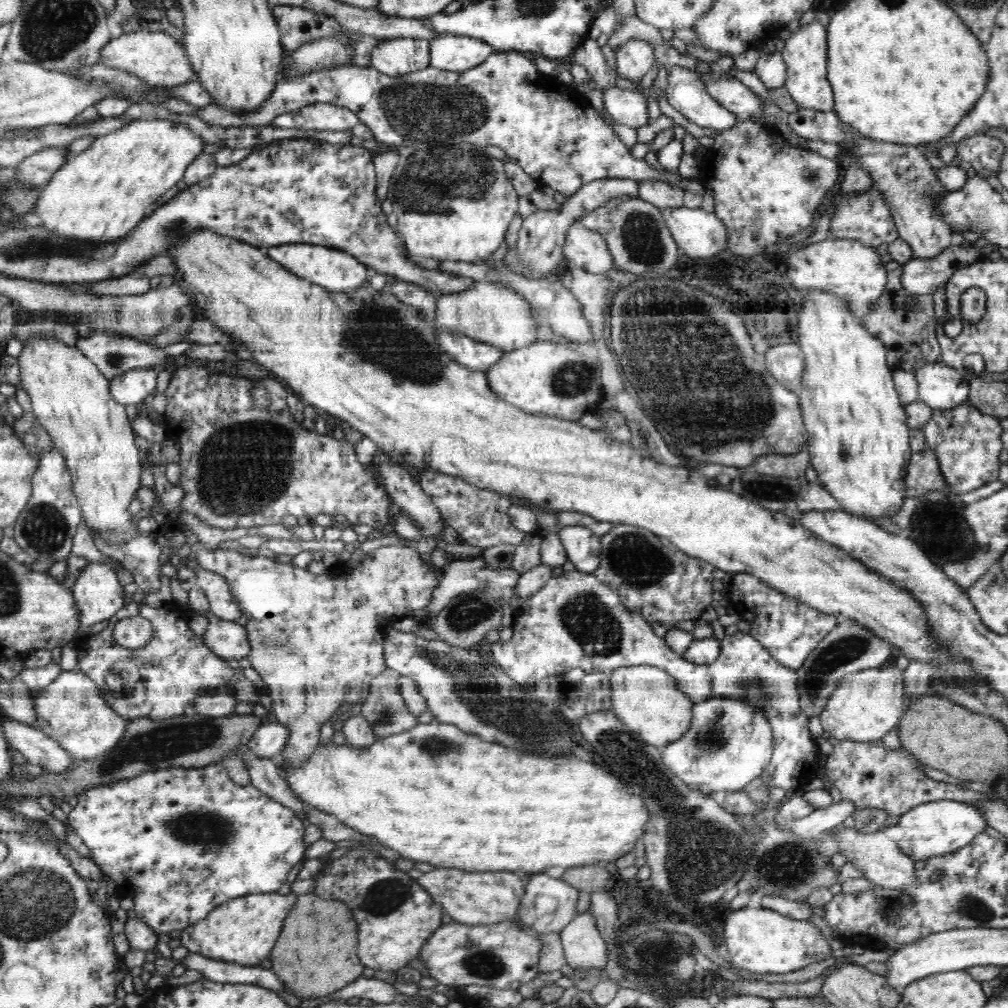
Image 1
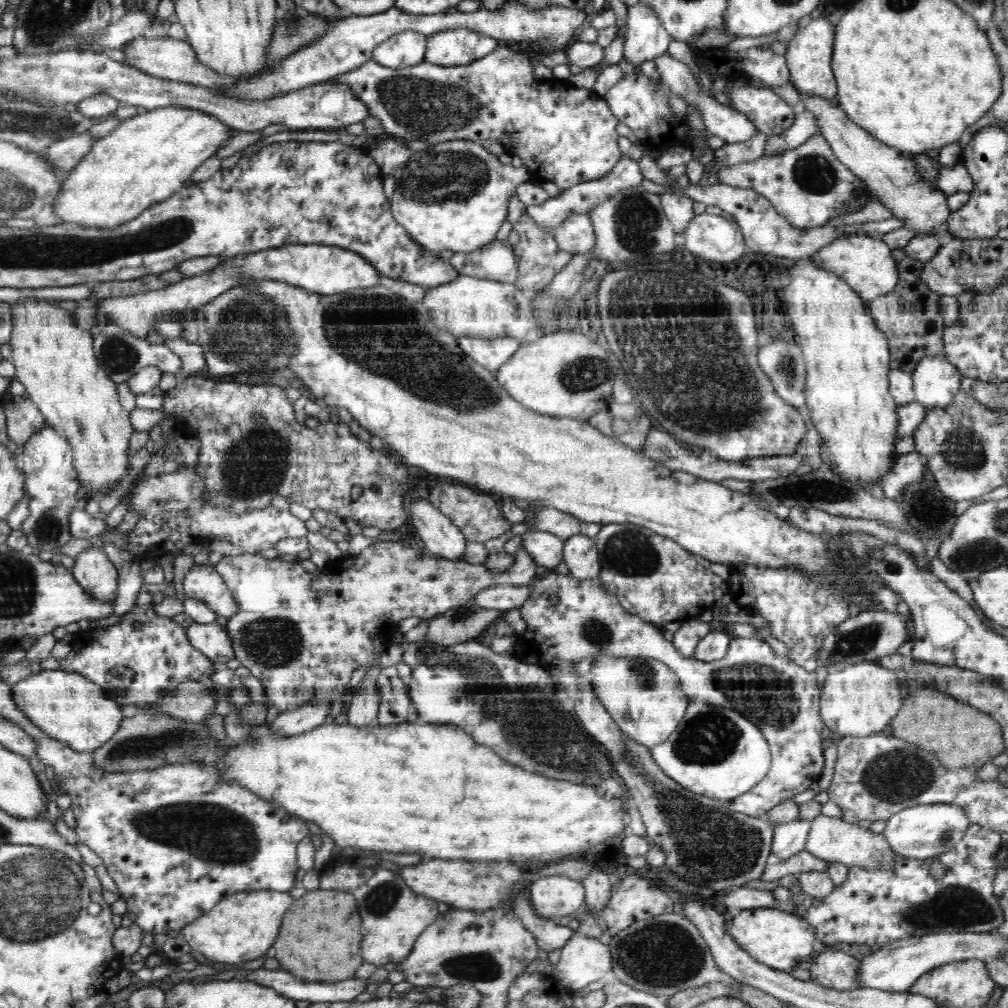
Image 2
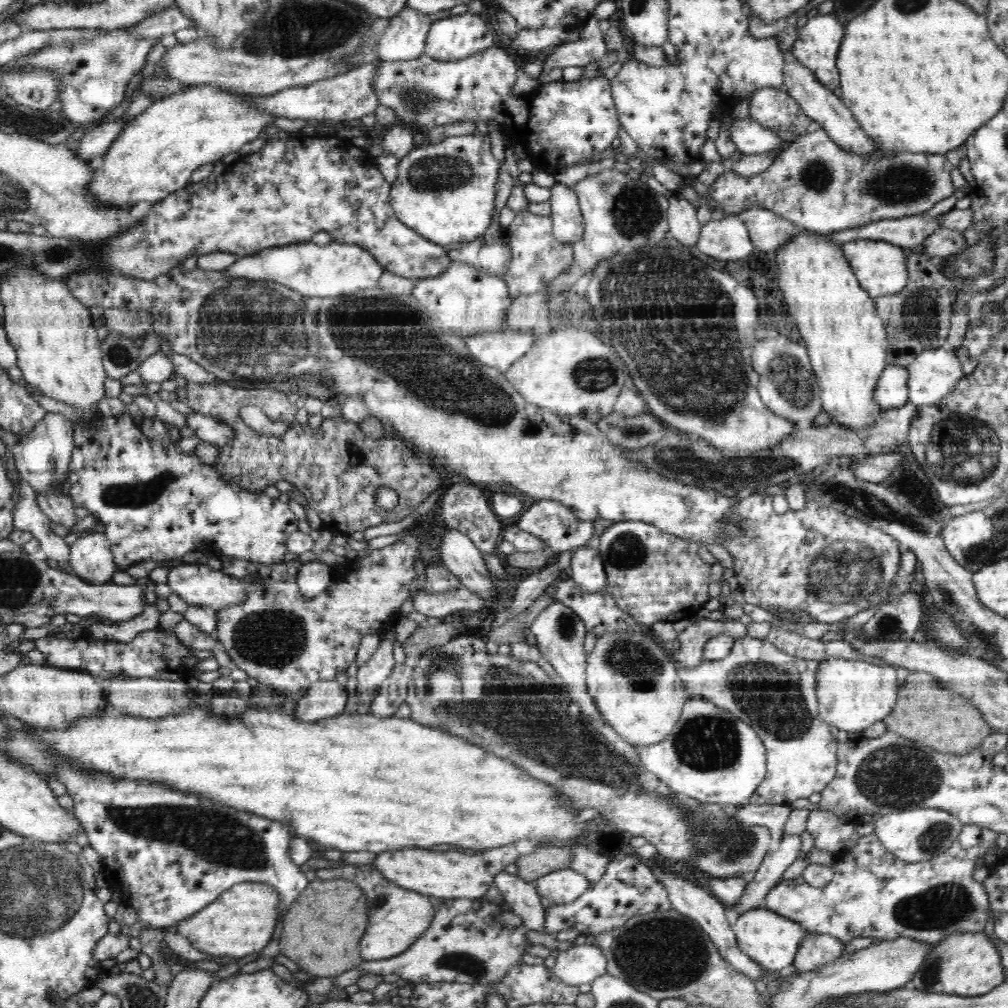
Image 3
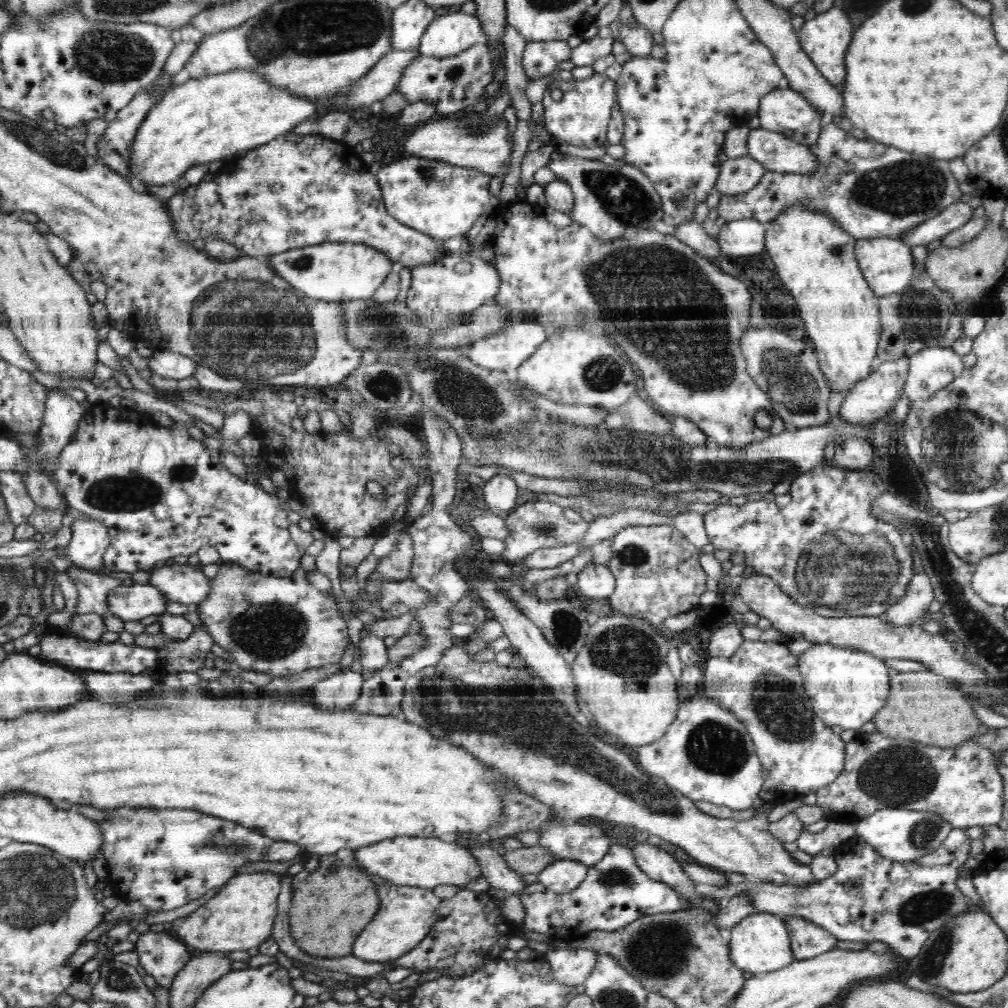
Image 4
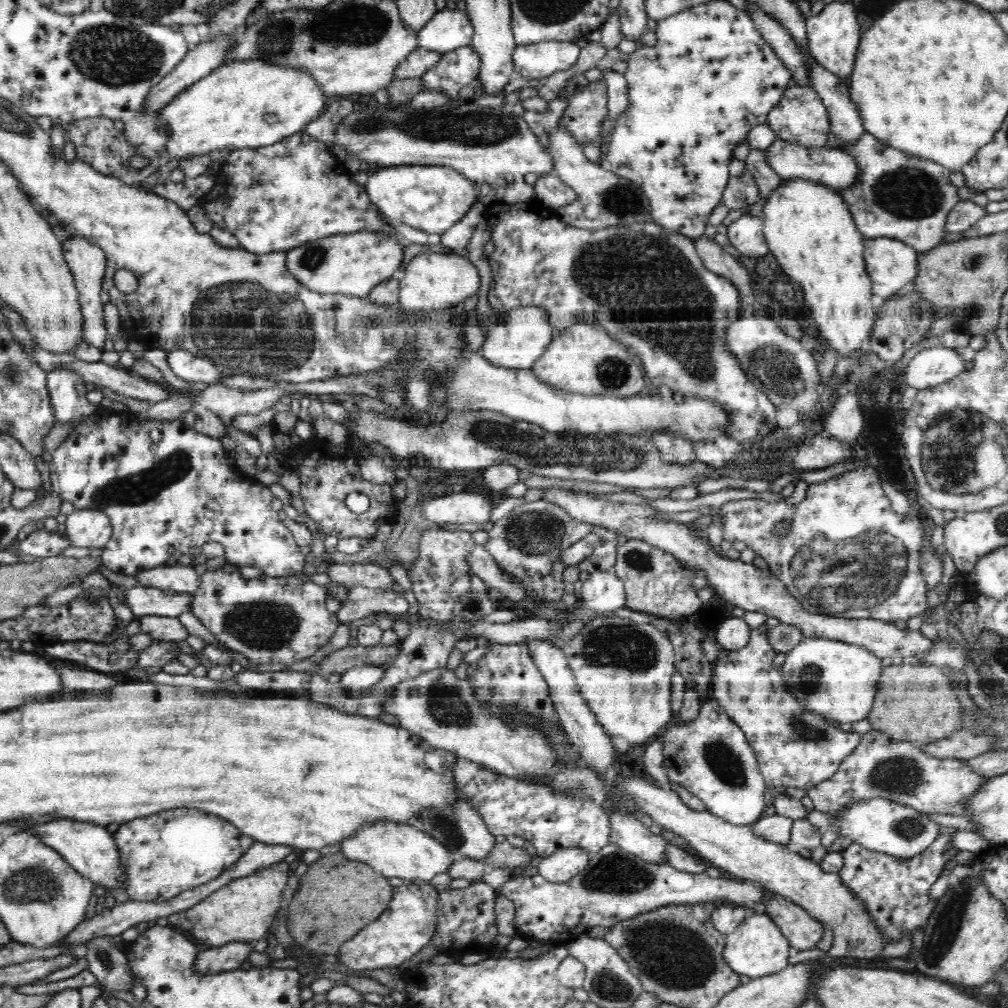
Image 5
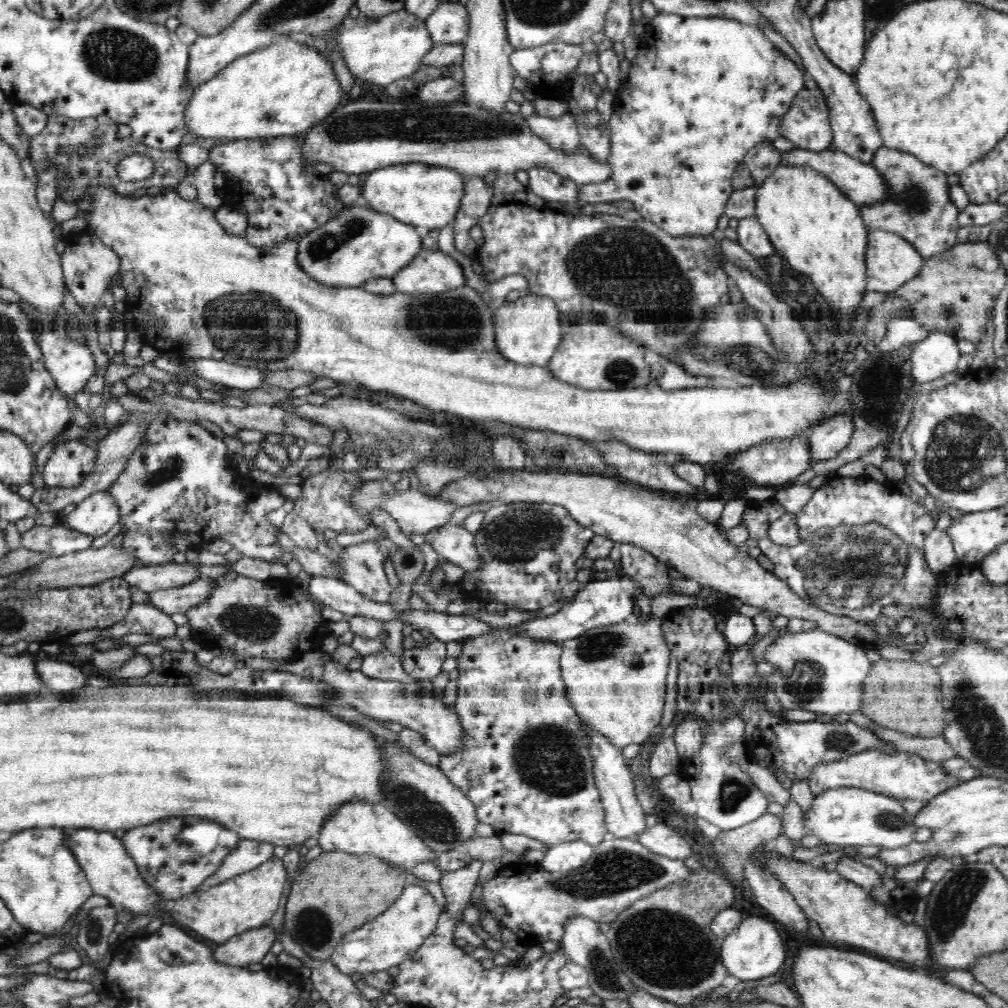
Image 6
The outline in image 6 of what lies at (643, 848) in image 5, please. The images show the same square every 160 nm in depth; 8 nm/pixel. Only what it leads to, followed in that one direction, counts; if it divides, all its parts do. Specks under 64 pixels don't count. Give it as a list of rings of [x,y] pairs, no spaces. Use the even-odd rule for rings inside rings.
[[[583,723],[586,731],[591,738],[591,752],[594,761],[594,777],[598,785],[604,811],[607,812],[607,832],[614,834],[616,838],[635,839],[638,834],[642,834],[648,828],[645,820],[645,814],[638,801],[637,794],[634,790],[632,774],[628,767],[628,761],[623,757],[623,752],[614,747],[592,729],[590,725]]]

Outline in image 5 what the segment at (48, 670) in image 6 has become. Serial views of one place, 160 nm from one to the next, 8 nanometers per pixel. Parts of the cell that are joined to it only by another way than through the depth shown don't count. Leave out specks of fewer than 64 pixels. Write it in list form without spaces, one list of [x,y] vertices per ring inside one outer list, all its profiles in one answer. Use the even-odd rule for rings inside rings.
[[[69,663],[57,664],[62,672],[62,682],[68,688],[76,688],[76,690],[109,690],[121,683],[114,680],[112,676],[106,676],[92,670],[76,670],[76,668],[64,668],[64,666],[74,666]]]

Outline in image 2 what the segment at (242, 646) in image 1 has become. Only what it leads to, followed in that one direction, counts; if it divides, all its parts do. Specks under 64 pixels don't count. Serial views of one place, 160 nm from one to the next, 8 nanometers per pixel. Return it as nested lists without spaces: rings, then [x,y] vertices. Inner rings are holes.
[[[194,622],[186,629],[186,635],[190,644],[201,650],[214,665],[219,664],[223,667],[235,658],[232,641],[228,640],[228,633],[224,632],[222,623]]]

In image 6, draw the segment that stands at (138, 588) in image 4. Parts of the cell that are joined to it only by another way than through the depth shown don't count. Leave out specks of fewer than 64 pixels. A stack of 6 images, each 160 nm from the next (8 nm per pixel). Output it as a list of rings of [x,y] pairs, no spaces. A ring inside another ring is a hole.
[[[200,576],[194,582],[179,587],[151,592],[147,602],[169,615],[176,612],[184,613],[189,608],[208,600],[216,588],[216,579]]]

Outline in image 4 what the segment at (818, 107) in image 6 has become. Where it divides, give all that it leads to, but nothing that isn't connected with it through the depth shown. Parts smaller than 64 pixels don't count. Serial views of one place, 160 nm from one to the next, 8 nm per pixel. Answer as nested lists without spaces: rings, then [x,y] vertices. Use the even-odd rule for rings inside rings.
[[[790,88],[776,89],[764,96],[760,102],[757,116],[762,128],[783,134],[801,145],[814,145],[823,130],[823,125],[820,123],[824,116],[822,111],[812,105],[810,99],[804,97],[804,94],[800,94],[800,91]]]

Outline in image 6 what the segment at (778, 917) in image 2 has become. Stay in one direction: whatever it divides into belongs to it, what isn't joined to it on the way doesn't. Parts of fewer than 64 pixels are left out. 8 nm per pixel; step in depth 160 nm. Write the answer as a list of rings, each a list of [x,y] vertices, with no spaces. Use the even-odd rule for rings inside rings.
[[[745,917],[721,940],[721,964],[724,965],[725,972],[741,981],[758,980],[776,974],[784,964],[785,956],[784,942],[771,918]]]

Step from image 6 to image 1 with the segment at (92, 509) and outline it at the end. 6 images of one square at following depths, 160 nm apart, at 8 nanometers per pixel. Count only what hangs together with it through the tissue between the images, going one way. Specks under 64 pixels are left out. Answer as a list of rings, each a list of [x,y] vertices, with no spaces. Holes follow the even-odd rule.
[[[87,562],[76,578],[73,594],[80,607],[81,629],[109,620],[123,607],[124,591],[110,565]]]

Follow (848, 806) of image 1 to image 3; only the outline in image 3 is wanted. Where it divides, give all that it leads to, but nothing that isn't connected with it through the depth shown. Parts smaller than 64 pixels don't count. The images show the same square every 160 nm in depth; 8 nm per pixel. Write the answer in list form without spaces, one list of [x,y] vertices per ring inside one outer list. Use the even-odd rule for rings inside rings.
[[[784,834],[778,848],[763,858],[760,868],[754,873],[753,881],[746,884],[742,898],[734,906],[738,908],[739,914],[758,907],[760,901],[774,888],[774,884],[778,884],[788,866],[801,854],[800,835]]]

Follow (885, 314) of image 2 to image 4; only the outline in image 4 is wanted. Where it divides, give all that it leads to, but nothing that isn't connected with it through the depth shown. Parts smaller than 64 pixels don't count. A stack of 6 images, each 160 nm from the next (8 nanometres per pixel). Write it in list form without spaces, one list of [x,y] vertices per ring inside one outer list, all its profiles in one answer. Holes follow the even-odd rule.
[[[915,264],[914,271],[904,290],[878,298],[881,338],[876,354],[882,361],[893,361],[907,355],[911,357],[926,348],[939,347],[956,311],[952,295],[936,287],[924,265]]]

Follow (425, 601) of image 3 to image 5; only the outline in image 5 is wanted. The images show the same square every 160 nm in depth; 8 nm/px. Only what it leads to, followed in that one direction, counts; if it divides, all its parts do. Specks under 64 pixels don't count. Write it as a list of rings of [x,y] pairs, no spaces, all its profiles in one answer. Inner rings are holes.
[[[332,563],[330,568],[326,570],[326,574],[339,584],[343,583],[346,587],[355,587],[358,585],[368,587],[387,587],[387,590],[394,590],[394,578],[390,575],[389,569],[386,569],[375,563],[354,563],[354,564],[338,564]]]

